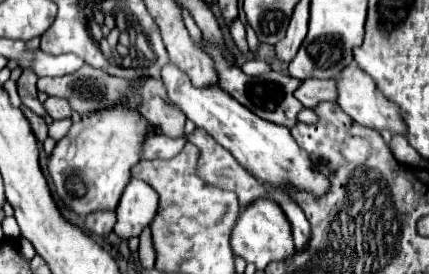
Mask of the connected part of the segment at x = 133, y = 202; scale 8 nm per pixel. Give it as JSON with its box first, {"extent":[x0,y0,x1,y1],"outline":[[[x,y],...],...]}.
{"extent":[112,179,158,239],"outline":[[[132,179],[124,189],[120,203],[116,207],[118,221],[112,231],[120,239],[138,237],[142,229],[152,223],[152,219],[156,217],[156,211],[158,211],[156,191],[148,183]]]}

